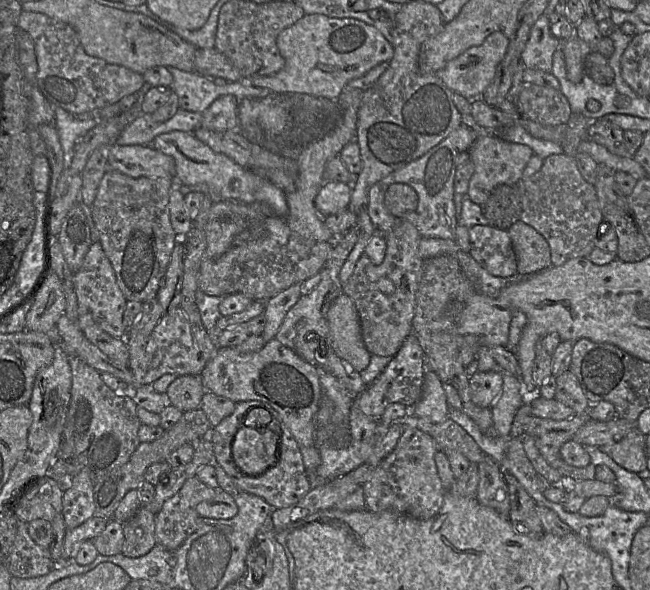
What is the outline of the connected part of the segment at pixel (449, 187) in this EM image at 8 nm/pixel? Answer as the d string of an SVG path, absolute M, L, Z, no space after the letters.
M462 124L422 157L374 184L369 191L369 200L366 208L375 228L375 233L386 237L399 224L408 221L417 228L422 238L455 239L457 226L454 202L456 193L454 189L455 174L457 167L462 163L462 154L470 151L480 134L481 132L478 128Z

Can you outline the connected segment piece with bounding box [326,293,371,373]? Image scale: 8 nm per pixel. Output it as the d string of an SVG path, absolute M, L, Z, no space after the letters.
M342 293L326 315L335 353L360 373L370 363L371 353L364 345L360 320L354 302Z

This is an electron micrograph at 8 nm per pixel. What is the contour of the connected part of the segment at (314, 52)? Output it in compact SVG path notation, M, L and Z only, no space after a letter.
M305 14L278 35L277 46L285 59L284 68L274 75L253 78L250 84L268 88L272 93L303 93L329 99L337 99L351 80L383 62L390 62L394 56L393 45L374 26L354 18L331 18L323 14Z

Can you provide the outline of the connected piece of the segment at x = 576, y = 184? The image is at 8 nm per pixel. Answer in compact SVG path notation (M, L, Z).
M554 154L544 158L542 168L517 184L522 204L520 221L533 227L548 242L551 264L561 266L568 260L587 257L595 248L604 221L593 184L582 177L574 157Z

